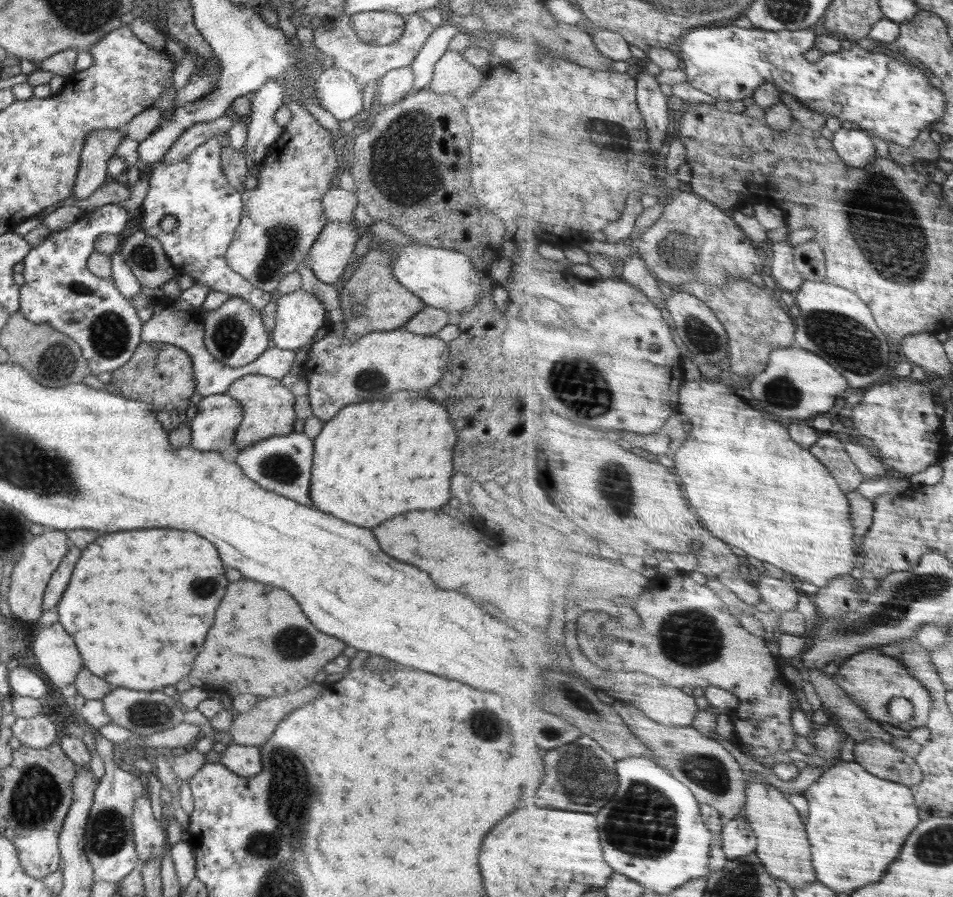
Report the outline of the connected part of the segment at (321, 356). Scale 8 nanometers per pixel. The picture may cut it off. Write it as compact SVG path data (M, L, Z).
M344 321L327 328L324 338L310 347L308 357L304 361L302 371L308 382L308 396L312 413L322 422L328 422L344 406L366 401L388 400L394 392L412 390L431 392L436 389L438 381L443 378L448 363L451 362L449 347L440 338L414 334L403 328L372 332L355 342L345 338Z

